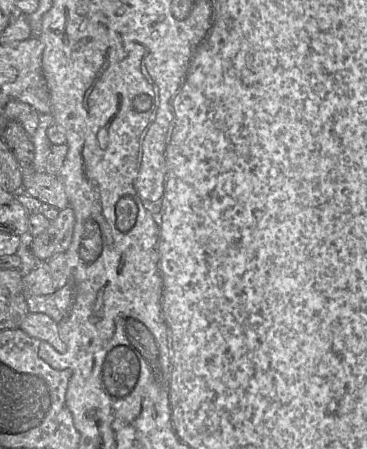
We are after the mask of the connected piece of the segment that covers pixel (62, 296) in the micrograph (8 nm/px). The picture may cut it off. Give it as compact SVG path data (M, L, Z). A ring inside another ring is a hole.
M69 281L52 294L36 295L27 298L30 313L43 313L60 323L69 312L72 303L72 285Z

